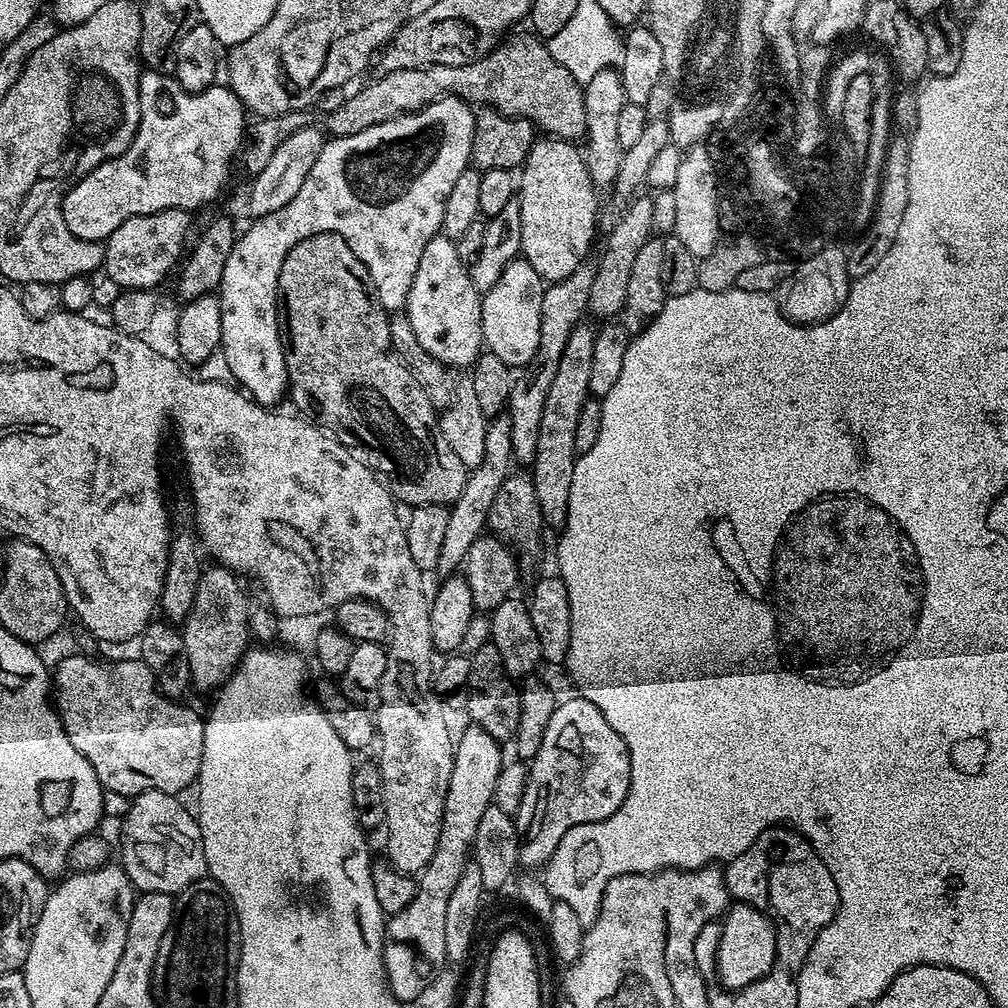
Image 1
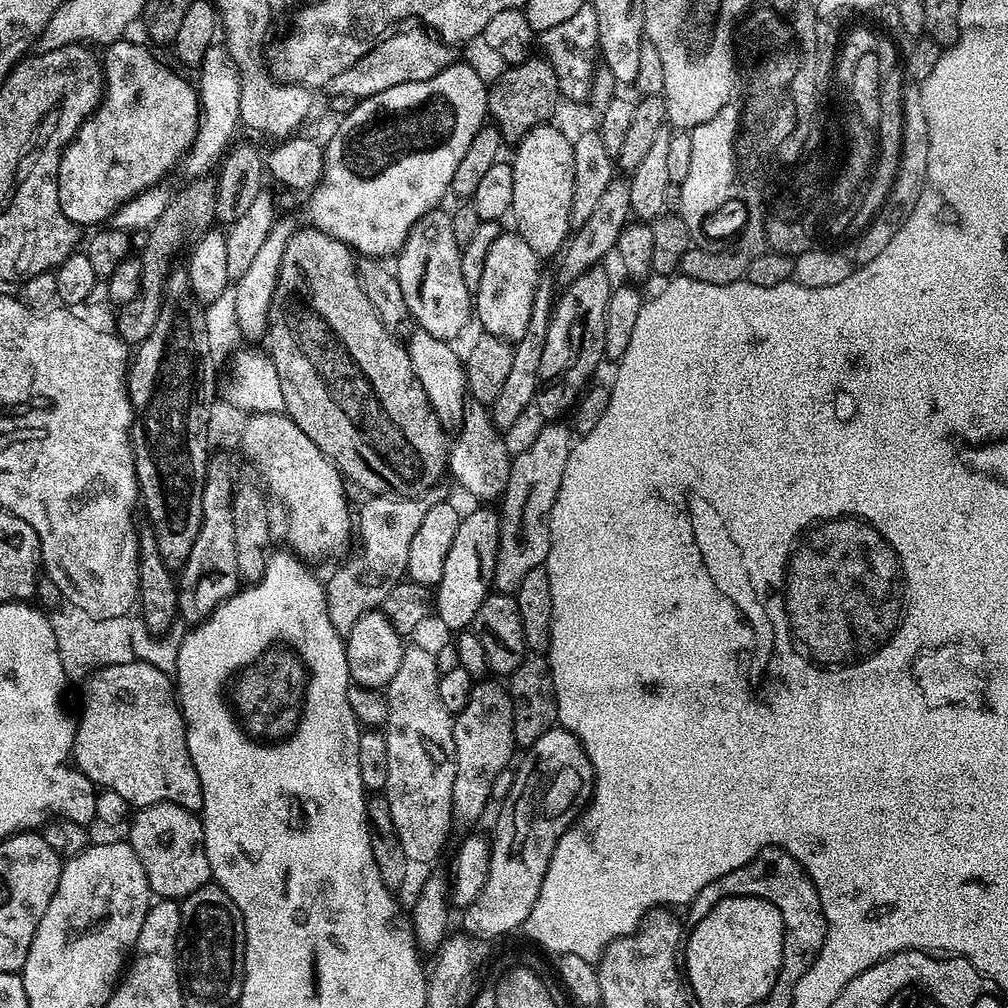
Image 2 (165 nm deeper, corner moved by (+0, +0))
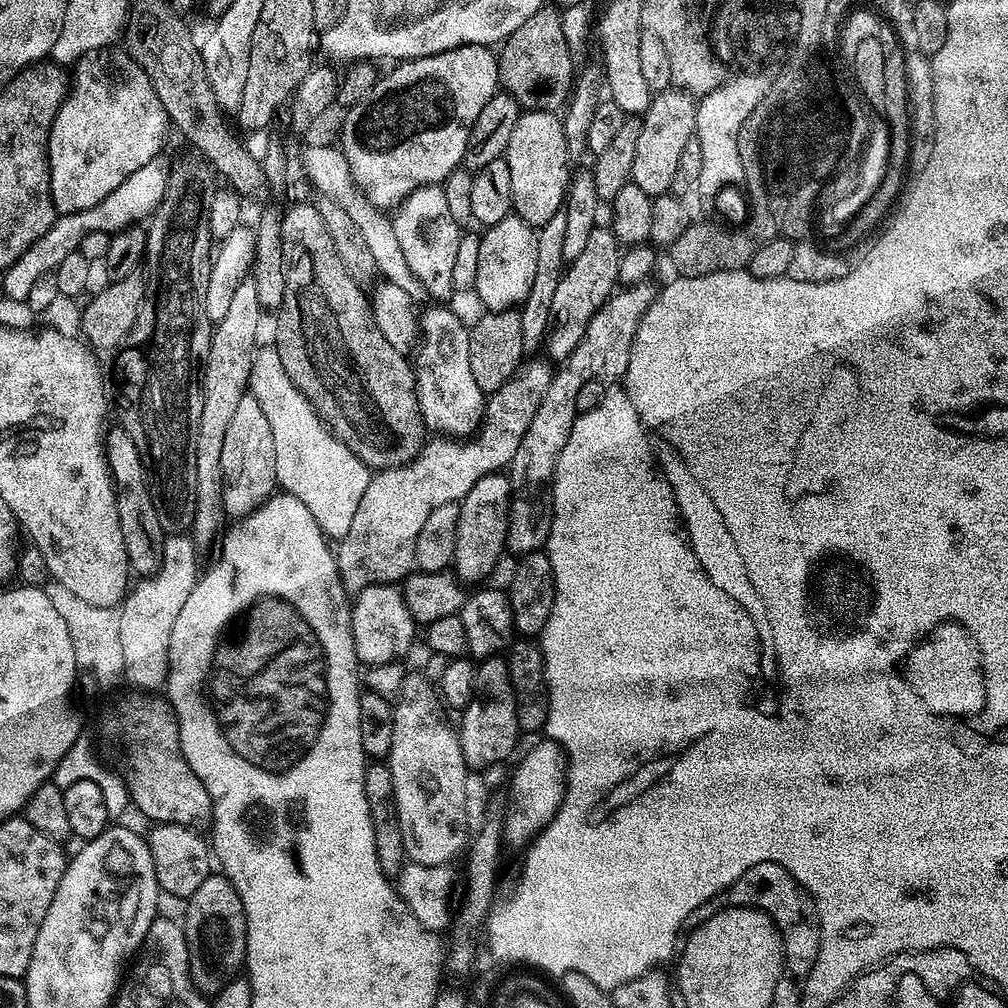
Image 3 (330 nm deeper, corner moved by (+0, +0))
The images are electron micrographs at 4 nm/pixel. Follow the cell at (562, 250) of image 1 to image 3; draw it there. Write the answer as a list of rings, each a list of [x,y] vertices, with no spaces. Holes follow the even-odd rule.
[[[521,111],[518,122],[514,122],[514,131],[510,133],[506,159],[510,166],[513,213],[538,230],[563,209],[568,195],[570,157],[566,150],[563,119],[555,112]]]

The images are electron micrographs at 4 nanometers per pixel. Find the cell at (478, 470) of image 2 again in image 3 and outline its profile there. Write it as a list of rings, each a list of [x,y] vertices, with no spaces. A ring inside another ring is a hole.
[[[428,306],[419,313],[422,335],[414,352],[416,397],[420,416],[436,434],[462,434],[483,419],[486,394],[470,370],[470,328],[448,308]]]

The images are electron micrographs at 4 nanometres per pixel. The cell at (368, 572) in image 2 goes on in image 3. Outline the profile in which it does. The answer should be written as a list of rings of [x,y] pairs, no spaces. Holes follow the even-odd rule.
[[[529,359],[521,367],[515,376],[510,377],[506,386],[502,386],[497,392],[487,397],[484,405],[484,416],[479,425],[477,434],[473,440],[466,438],[432,438],[425,443],[420,452],[410,462],[406,462],[397,468],[382,468],[373,475],[372,480],[366,486],[366,494],[358,501],[358,510],[354,514],[347,532],[335,545],[336,565],[340,571],[340,583],[344,591],[355,594],[364,588],[375,584],[396,584],[403,581],[416,568],[416,543],[426,518],[430,518],[430,510],[438,506],[455,504],[464,499],[464,495],[482,478],[491,472],[499,472],[511,465],[518,445],[522,443],[522,437],[530,427],[546,390],[550,387],[550,378],[554,368],[544,360]]]

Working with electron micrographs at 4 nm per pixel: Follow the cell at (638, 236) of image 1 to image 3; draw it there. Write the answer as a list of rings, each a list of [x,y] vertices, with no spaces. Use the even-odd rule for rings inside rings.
[[[673,86],[664,92],[655,93],[650,106],[643,112],[631,183],[646,190],[648,196],[666,196],[671,193],[675,174],[682,162],[682,149],[696,134],[696,105],[693,93]]]

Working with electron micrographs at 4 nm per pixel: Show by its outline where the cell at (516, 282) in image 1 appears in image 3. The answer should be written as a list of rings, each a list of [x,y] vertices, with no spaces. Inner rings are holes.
[[[515,214],[483,229],[478,246],[478,278],[474,295],[485,304],[483,307],[487,311],[501,312],[507,308],[516,308],[530,294],[538,262],[536,234],[537,229],[531,228],[522,217]]]

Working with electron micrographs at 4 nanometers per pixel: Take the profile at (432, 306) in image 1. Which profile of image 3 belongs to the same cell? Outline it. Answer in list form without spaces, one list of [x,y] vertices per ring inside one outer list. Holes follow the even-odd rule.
[[[423,184],[420,188],[413,189],[395,209],[392,225],[410,270],[414,270],[414,274],[426,286],[429,295],[437,295],[440,298],[453,295],[454,257],[458,254],[462,228],[450,215],[450,205],[446,202],[443,187],[440,184]]]

